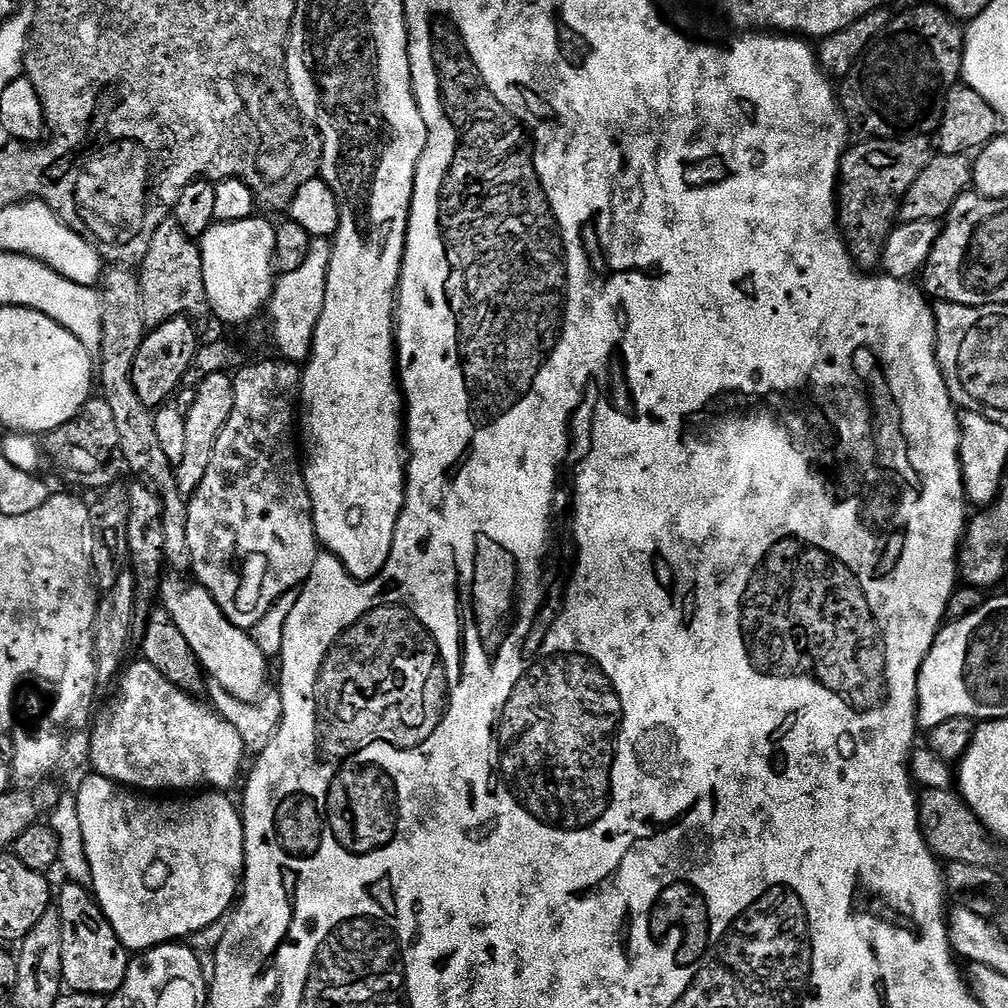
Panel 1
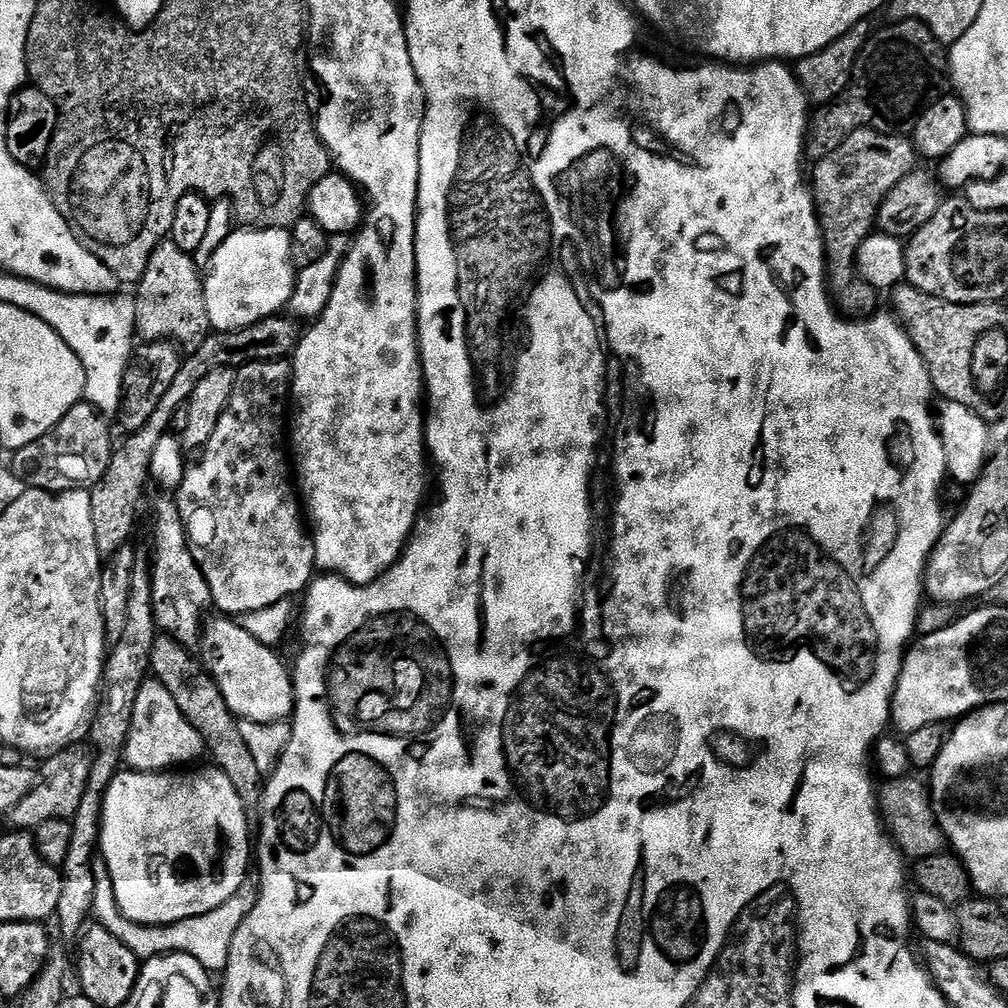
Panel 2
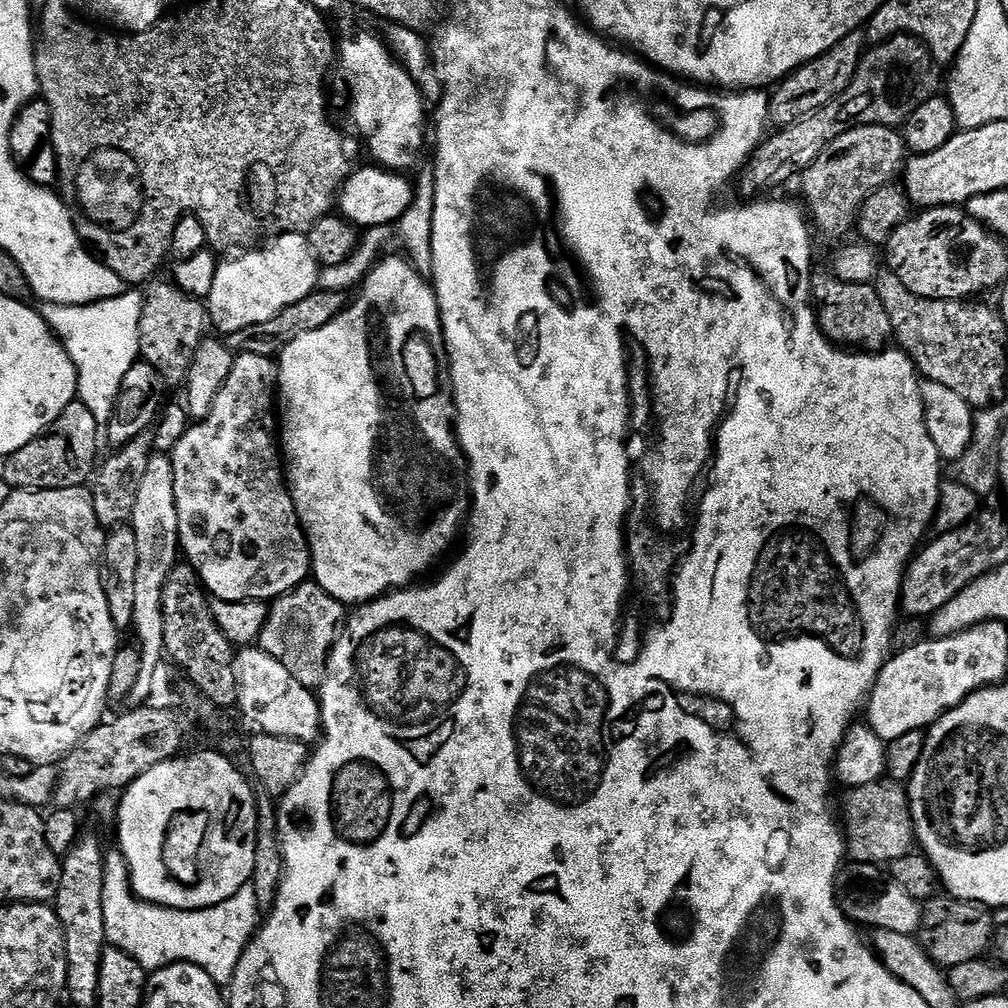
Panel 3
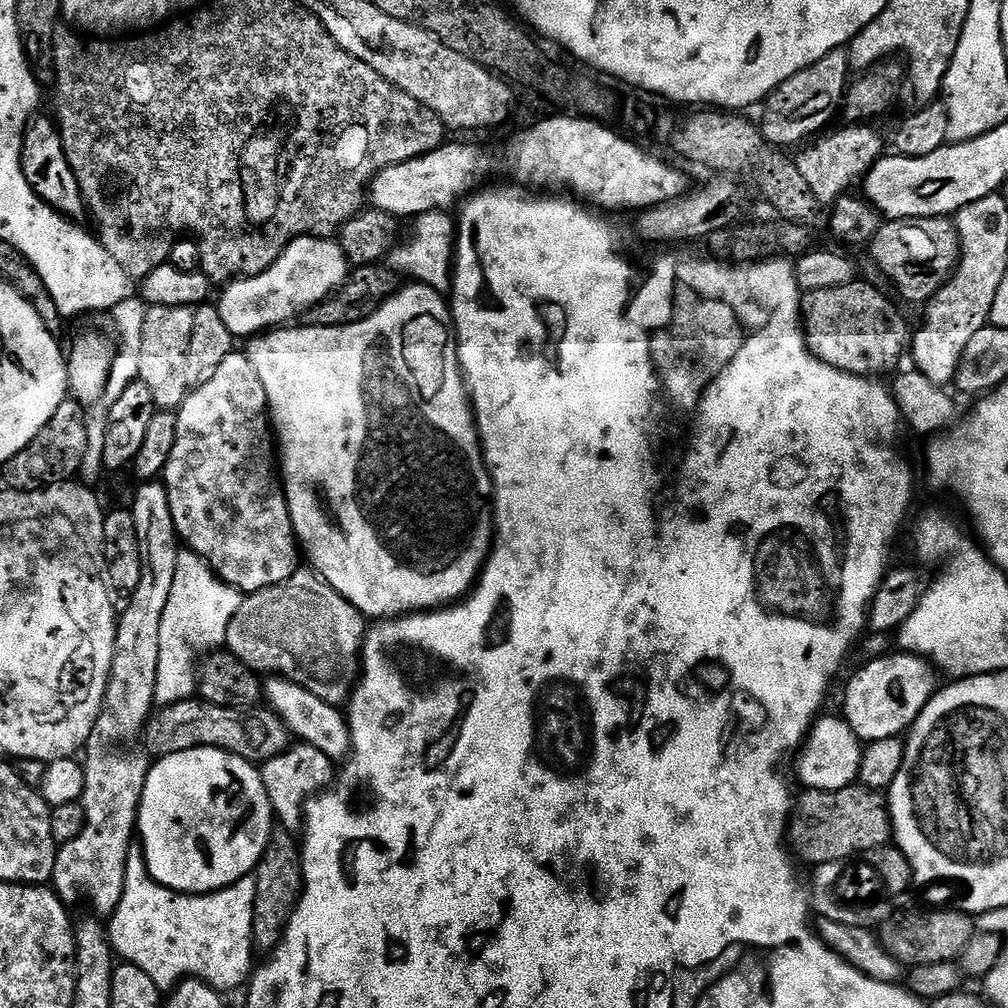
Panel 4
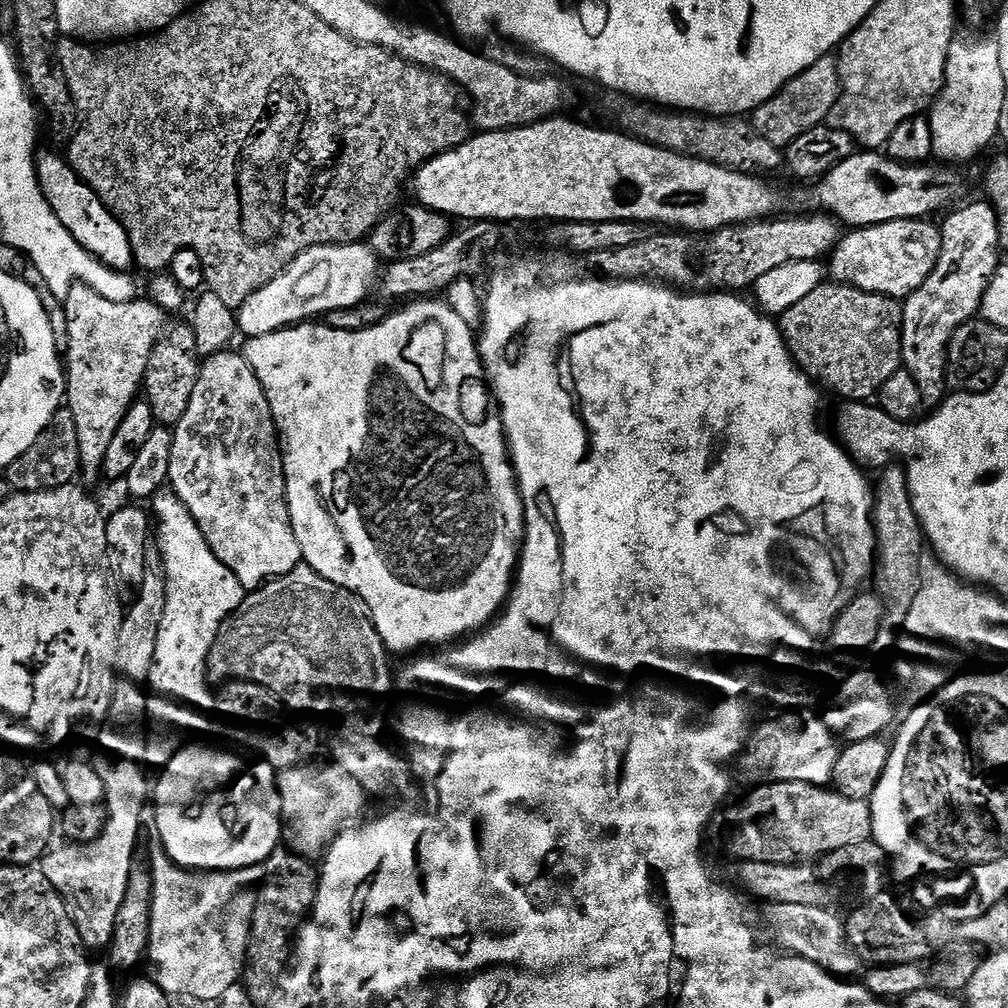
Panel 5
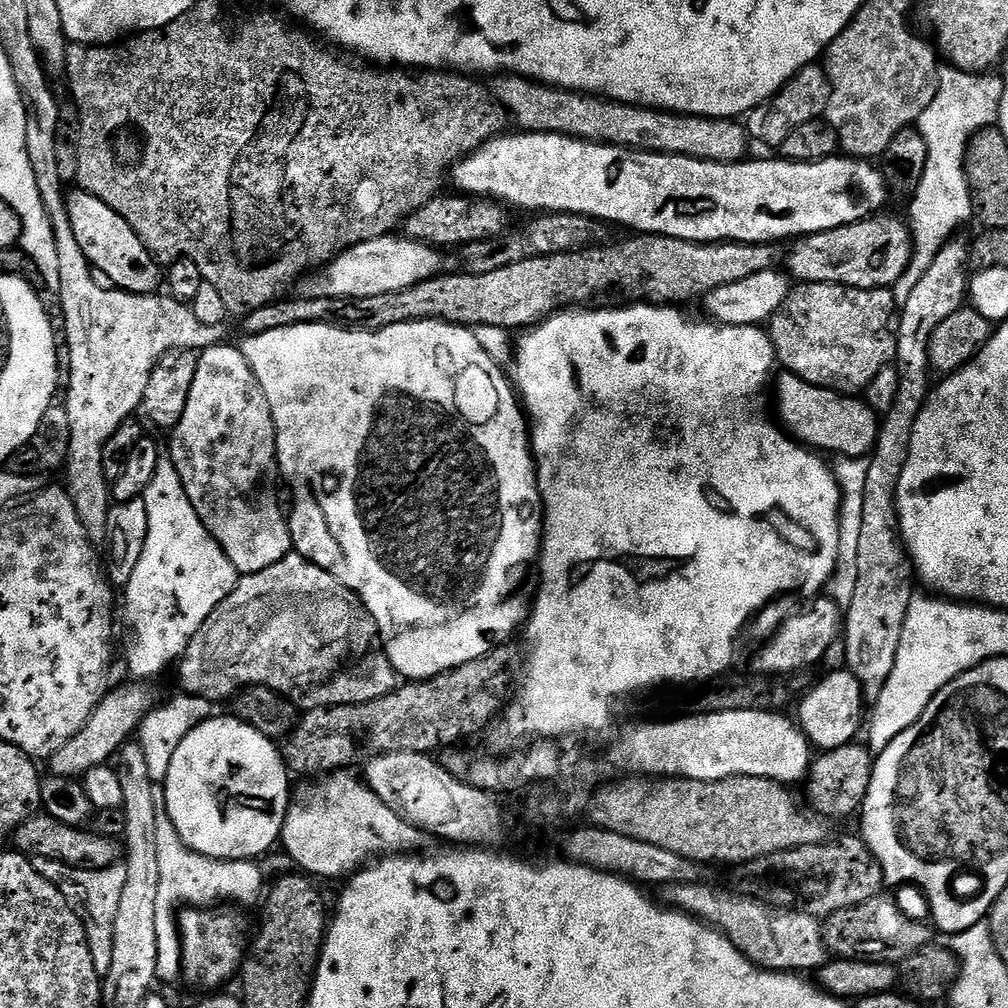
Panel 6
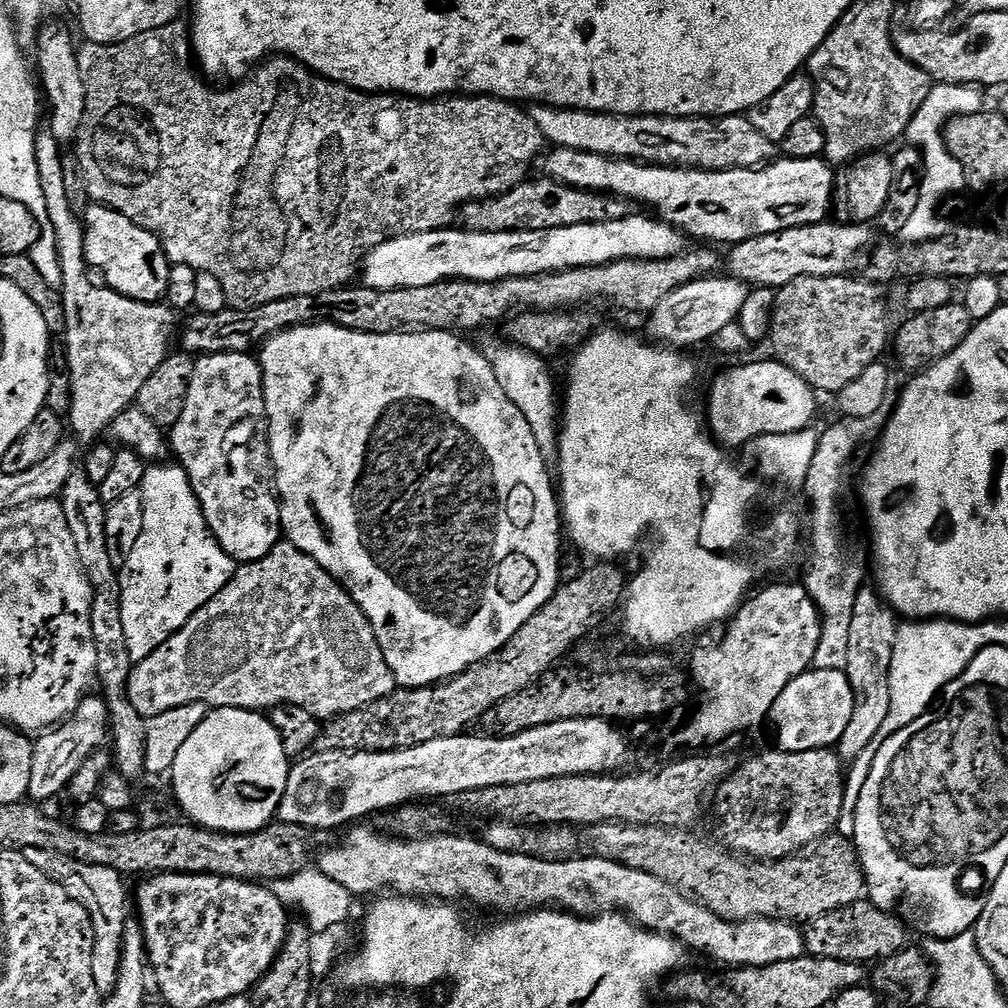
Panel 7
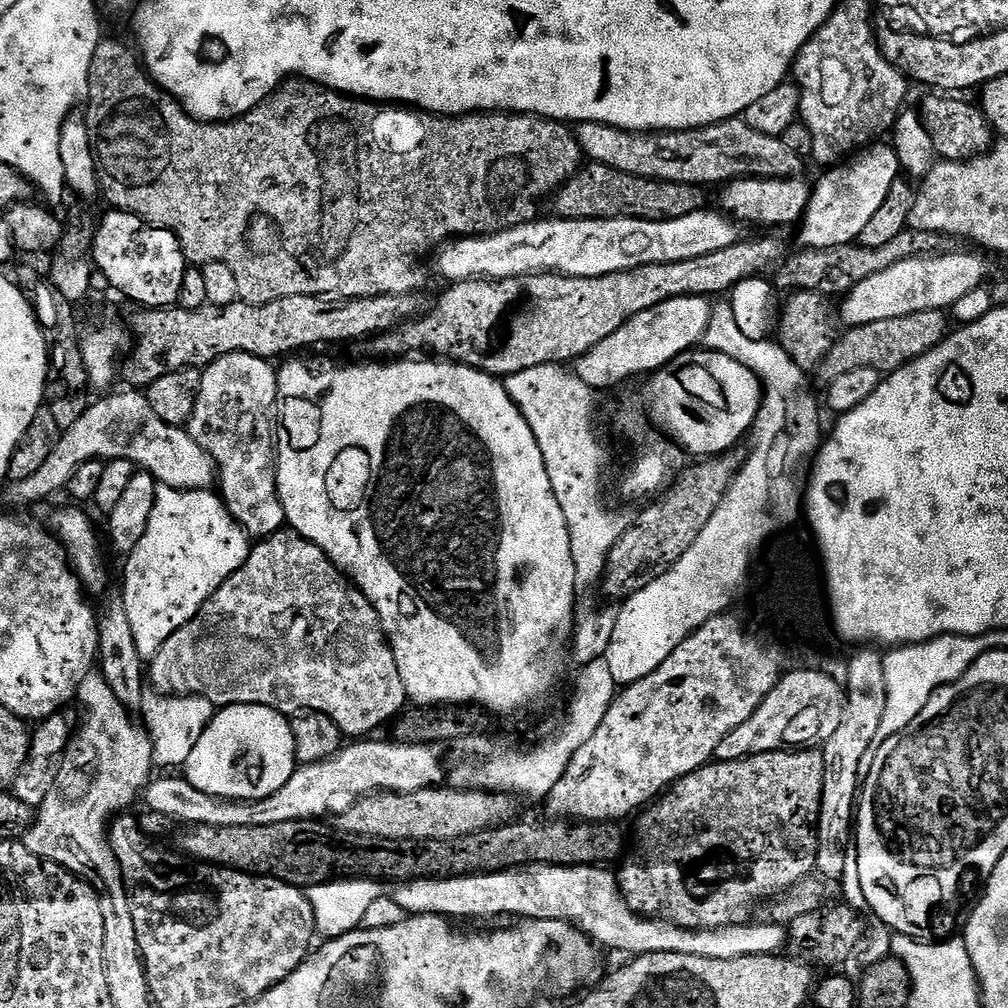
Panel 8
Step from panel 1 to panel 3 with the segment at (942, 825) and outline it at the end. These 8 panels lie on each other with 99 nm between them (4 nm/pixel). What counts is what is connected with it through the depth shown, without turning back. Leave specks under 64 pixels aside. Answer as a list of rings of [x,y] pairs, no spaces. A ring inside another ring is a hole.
[[[891,778],[875,780],[866,786],[851,789],[847,795],[844,816],[842,812],[842,827],[847,855],[855,863],[891,866],[898,858],[906,858],[917,851],[908,790],[901,781]]]

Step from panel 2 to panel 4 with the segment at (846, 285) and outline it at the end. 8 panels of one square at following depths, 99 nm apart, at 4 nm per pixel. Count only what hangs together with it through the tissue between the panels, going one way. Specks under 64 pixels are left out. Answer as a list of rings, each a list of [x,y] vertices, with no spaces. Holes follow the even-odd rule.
[[[844,126],[833,136],[825,135],[825,140],[817,139],[817,144],[809,143],[801,156],[795,157],[798,170],[802,170],[802,178],[814,190],[814,198],[822,206],[831,206],[841,196],[853,191],[852,183],[867,176],[872,167],[880,161],[886,152],[886,140],[872,129],[872,126]],[[828,136],[828,137],[827,137]],[[820,140],[820,141],[819,141]],[[812,144],[812,145],[811,145]],[[885,144],[885,148],[884,148]],[[809,147],[809,148],[808,148]],[[808,148],[808,149],[807,149]],[[852,291],[803,293],[800,314],[808,349],[822,362],[843,372],[884,378],[887,372],[895,373],[901,367],[900,359],[905,359],[910,348],[910,328],[908,332],[903,314],[892,305],[890,297],[880,292]]]

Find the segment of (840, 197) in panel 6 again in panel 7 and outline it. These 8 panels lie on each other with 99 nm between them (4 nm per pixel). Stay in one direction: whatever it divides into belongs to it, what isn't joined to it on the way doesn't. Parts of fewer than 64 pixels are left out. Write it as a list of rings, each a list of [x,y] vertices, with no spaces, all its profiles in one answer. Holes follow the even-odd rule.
[[[553,147],[551,151],[547,153],[548,161],[546,161],[547,156],[543,161],[544,168],[548,171],[545,173],[551,179],[568,184],[571,188],[606,192],[613,196],[623,196],[624,199],[631,200],[637,205],[645,204],[646,207],[653,208],[648,210],[655,213],[664,223],[680,229],[689,237],[697,236],[700,242],[715,242],[717,245],[731,246],[746,242],[750,238],[758,238],[762,234],[790,230],[794,226],[823,224],[829,219],[828,207],[832,204],[832,198],[834,202],[834,172],[820,158],[814,160],[780,158],[758,168],[706,172],[699,168],[657,168],[634,160],[615,160],[569,148]]]

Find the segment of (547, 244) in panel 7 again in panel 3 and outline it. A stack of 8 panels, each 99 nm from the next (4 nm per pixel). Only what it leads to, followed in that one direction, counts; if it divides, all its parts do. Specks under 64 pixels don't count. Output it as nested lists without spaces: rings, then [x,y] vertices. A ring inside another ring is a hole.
[[[288,232],[278,236],[267,246],[245,251],[237,260],[228,260],[217,267],[214,274],[214,286],[210,286],[210,294],[206,298],[208,319],[211,327],[220,334],[246,330],[246,326],[254,326],[254,322],[266,322],[274,318],[286,306],[294,306],[294,302],[302,302],[302,298],[317,291],[321,269],[316,262],[316,256],[310,250],[307,235],[303,232]]]

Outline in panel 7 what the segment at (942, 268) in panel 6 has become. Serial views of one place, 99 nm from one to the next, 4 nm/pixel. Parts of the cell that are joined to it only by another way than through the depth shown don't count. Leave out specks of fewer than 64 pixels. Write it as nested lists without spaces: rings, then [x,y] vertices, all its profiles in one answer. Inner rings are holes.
[[[864,586],[854,603],[847,651],[848,681],[854,690],[854,714],[838,745],[840,759],[845,762],[859,761],[862,750],[877,743],[878,730],[882,730],[882,722],[886,722],[886,714],[890,714],[890,662],[894,658],[897,627],[898,617],[884,597],[875,587]]]

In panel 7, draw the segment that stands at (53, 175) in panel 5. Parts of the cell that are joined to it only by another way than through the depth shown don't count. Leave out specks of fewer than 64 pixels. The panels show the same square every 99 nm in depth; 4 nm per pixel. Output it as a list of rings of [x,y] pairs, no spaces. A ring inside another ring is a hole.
[[[98,203],[91,205],[83,216],[82,223],[88,267],[104,275],[102,280],[107,287],[126,298],[134,298],[147,304],[155,304],[167,297],[172,264],[154,233],[142,230],[142,226],[130,222],[130,218]]]

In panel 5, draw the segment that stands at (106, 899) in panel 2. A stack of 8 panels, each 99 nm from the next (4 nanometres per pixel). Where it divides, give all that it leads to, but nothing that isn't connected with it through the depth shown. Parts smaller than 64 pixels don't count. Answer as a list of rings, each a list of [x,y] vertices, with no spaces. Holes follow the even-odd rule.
[[[145,813],[143,828],[150,861],[152,898],[150,942],[146,957],[148,977],[172,998],[182,996],[202,1002],[219,1003],[225,991],[243,979],[245,954],[249,946],[250,922],[253,920],[257,890],[265,878],[263,865],[236,868],[234,871],[197,872],[176,866],[162,846],[155,813]]]

